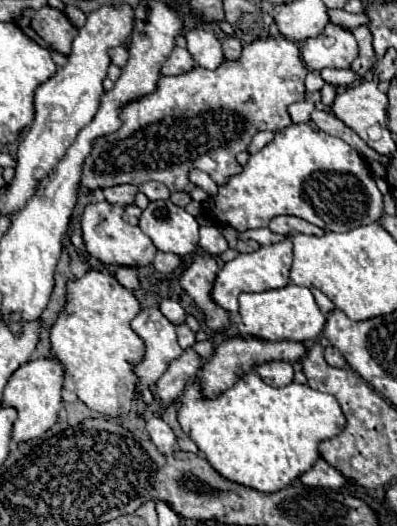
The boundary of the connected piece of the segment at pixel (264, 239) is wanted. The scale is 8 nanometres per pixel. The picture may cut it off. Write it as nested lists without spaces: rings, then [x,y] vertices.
[[[251,229],[241,233],[241,239],[255,239],[259,245],[271,245],[283,241],[283,235],[273,235],[269,229]]]

